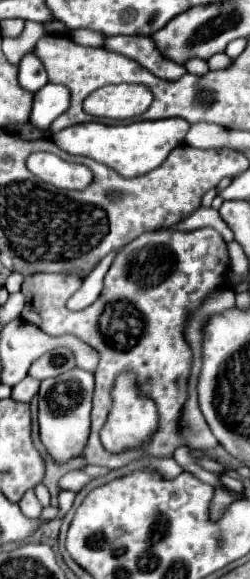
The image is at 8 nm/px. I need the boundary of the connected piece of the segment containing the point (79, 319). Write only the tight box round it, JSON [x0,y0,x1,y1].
[21,229,231,457]

